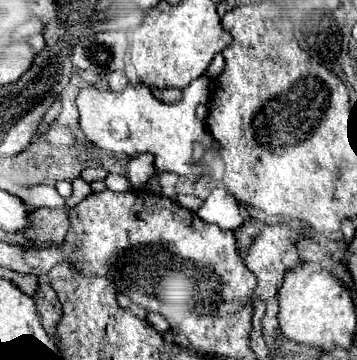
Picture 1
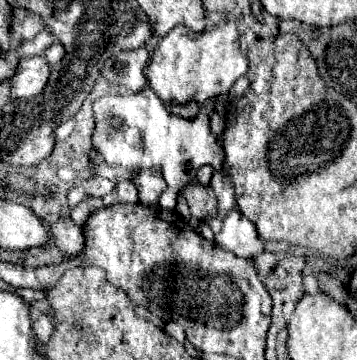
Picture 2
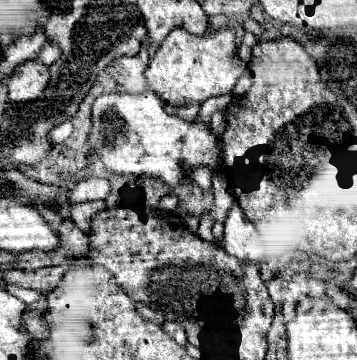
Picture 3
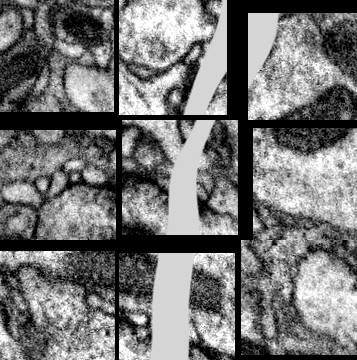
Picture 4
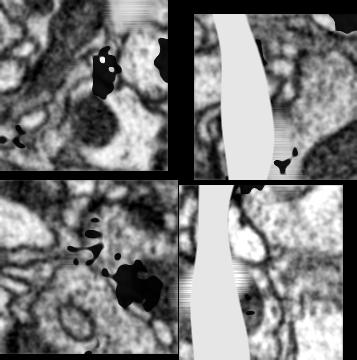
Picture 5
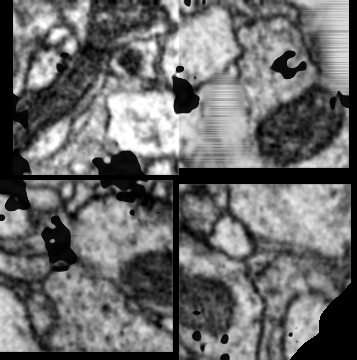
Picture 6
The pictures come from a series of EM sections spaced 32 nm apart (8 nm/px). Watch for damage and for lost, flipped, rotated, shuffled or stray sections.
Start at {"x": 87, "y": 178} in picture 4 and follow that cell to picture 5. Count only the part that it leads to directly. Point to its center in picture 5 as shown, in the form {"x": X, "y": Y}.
{"x": 120, "y": 192}

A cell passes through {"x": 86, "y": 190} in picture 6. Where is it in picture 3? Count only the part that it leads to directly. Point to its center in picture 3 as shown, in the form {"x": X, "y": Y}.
{"x": 82, "y": 214}

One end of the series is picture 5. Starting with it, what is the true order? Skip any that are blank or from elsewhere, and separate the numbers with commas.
5, 3, 2, 6, 1, 4

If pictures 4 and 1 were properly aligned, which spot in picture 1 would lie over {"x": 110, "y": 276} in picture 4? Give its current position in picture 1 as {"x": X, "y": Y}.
{"x": 137, "y": 278}

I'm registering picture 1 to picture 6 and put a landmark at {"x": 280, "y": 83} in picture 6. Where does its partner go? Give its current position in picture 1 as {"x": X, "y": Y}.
{"x": 269, "y": 73}

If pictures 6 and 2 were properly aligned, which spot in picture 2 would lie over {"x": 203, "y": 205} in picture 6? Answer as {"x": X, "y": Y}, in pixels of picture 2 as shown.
{"x": 210, "y": 201}

